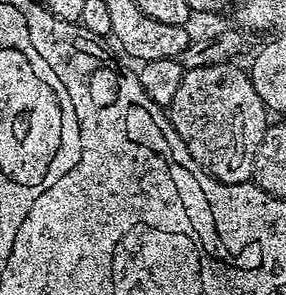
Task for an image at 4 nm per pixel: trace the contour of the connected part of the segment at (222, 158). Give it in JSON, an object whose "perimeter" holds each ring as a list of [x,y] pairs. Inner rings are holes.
{"perimeter":[[[221,63],[185,70],[176,99],[168,106],[172,127],[184,147],[188,147],[188,155],[226,185],[244,185],[253,178],[256,147],[260,147],[268,124],[268,110],[252,85],[249,72],[236,66]]]}

